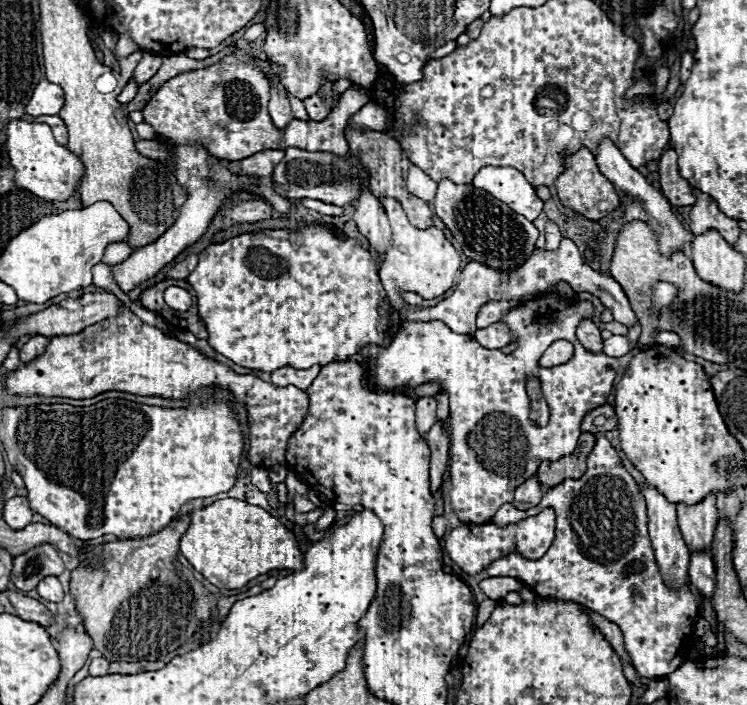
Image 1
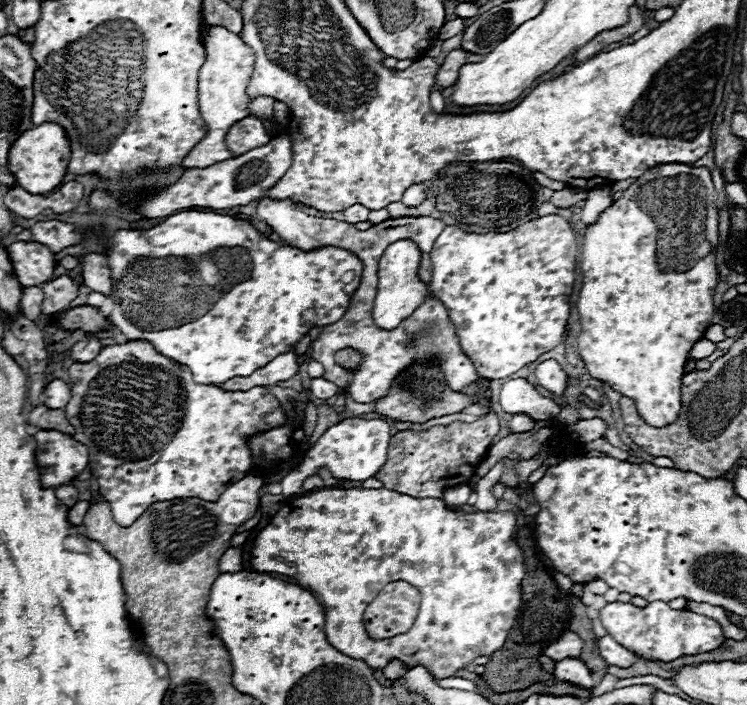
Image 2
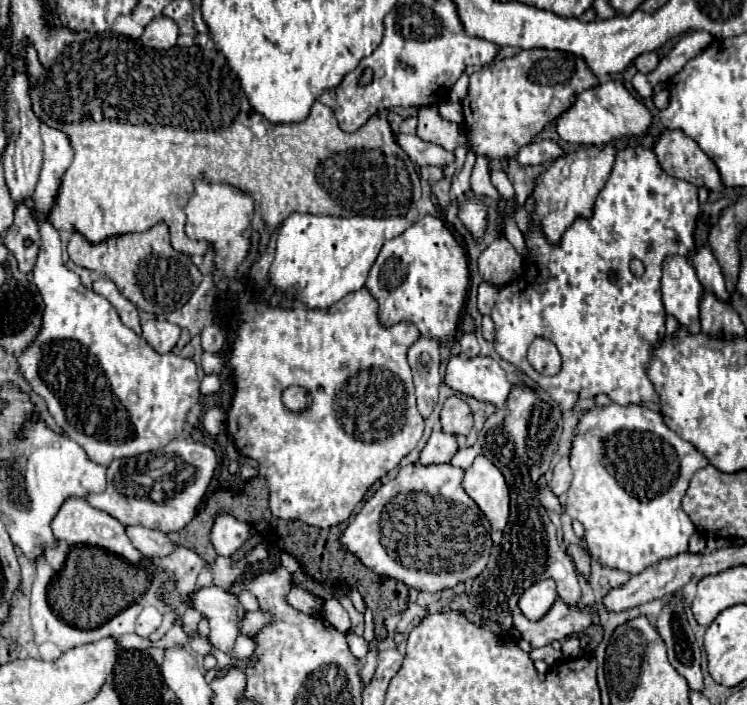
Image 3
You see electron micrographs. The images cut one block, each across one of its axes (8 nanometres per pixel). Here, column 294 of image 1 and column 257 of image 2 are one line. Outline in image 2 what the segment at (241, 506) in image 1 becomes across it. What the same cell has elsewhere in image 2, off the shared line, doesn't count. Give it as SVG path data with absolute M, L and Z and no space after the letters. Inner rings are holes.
M326 488L326 490L318 490L318 492L308 492L308 494L300 494L294 496L292 500L288 500L270 520L270 524L258 534L254 548L252 548L252 568L256 568L258 572L276 572L276 574L284 574L290 576L294 580L298 580L304 588L310 588L312 592L318 592L318 600L320 604L326 608L326 624L324 624L324 632L328 642L338 648L340 652L344 652L350 658L358 658L364 660L366 666L370 666L374 672L382 670L390 660L400 660L406 668L414 668L414 666L424 666L426 670L430 670L432 676L436 678L456 678L458 670L468 668L470 662L478 656L490 656L496 650L500 650L508 638L510 628L516 622L520 604L522 604L522 590L520 590L520 582L524 580L524 554L520 550L520 546L514 540L514 530L516 530L516 514L510 512L462 512L456 508L448 508L442 500L436 498L412 498L406 494L398 494L394 490L340 490L340 488ZM396 580L404 580L408 584L412 584L414 588L420 590L422 594L422 602L420 602L420 610L418 610L418 618L414 620L412 628L406 634L394 636L394 638L386 638L386 640L370 640L364 632L364 624L362 624L362 614L366 610L366 606L378 596L378 592L388 584L388 582L396 582Z

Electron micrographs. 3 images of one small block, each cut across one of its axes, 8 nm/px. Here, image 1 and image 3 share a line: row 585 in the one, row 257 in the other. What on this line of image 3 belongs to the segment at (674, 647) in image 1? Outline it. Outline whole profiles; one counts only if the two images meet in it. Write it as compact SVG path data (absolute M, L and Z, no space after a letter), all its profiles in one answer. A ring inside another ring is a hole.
M634 146L634 148L624 148L618 152L616 156L616 164L612 168L612 174L606 182L606 186L600 190L596 202L594 202L594 208L592 208L592 216L590 218L584 218L584 216L578 216L574 220L574 224L562 234L560 242L558 244L552 244L544 232L540 230L540 226L534 222L534 212L536 212L536 200L534 196L528 196L526 204L520 206L514 214L514 220L516 220L516 226L518 230L524 234L524 240L526 240L526 258L524 258L524 272L520 276L516 276L512 282L506 282L504 286L496 286L492 282L486 282L482 280L480 286L478 286L478 310L480 314L486 314L494 320L494 326L496 326L496 338L494 338L494 348L498 352L498 356L510 364L514 364L516 368L520 368L522 372L526 372L560 408L562 412L566 410L572 410L576 406L578 400L584 400L584 398L594 398L596 394L608 394L612 402L620 404L620 406L628 406L628 404L648 404L648 402L658 402L658 394L652 386L652 382L648 380L646 376L646 366L648 366L648 360L650 360L650 354L652 354L652 344L658 340L658 336L664 336L664 320L666 320L666 312L664 312L664 306L662 306L662 296L660 296L660 266L662 266L662 260L670 254L688 254L692 248L694 248L694 226L696 226L696 216L700 212L700 204L698 204L698 188L686 180L678 180L678 178L672 178L668 176L660 166L658 166L658 160L654 156L654 152L650 148L644 148L644 146ZM638 258L642 260L646 272L642 278L636 278L632 272L630 272L630 262ZM534 338L546 338L550 340L552 344L556 344L560 356L562 356L562 368L556 376L540 376L526 360L526 350L528 346L532 344Z

